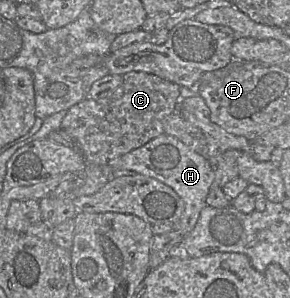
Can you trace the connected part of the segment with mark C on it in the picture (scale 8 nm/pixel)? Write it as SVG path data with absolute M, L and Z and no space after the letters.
M132 71L122 75L120 85L111 95L100 98L85 98L70 107L61 121L61 130L73 141L74 147L88 164L108 165L112 160L143 146L164 133L164 119L178 111L180 86L154 74Z

